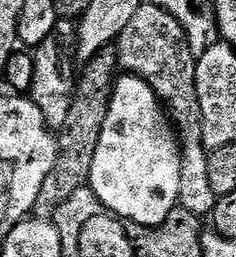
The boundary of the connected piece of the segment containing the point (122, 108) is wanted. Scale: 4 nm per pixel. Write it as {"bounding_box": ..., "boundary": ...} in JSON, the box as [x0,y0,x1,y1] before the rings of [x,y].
{"bounding_box":[89,75,181,229],"boundary":[[[120,75],[109,98],[107,118],[95,150],[89,188],[97,202],[112,215],[132,221],[144,229],[158,229],[178,207],[179,175],[181,173],[181,144],[173,124],[165,115],[157,94],[146,82],[133,75]]]}

